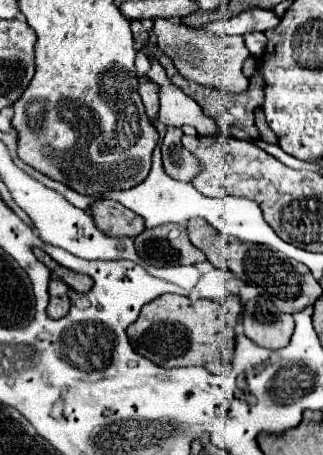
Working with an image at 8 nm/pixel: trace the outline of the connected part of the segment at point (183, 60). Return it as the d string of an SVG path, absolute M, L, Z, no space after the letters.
M162 17L154 19L152 31L156 35L156 47L172 59L174 67L184 79L228 93L242 93L248 89L248 79L242 75L242 63L250 51L246 49L242 37L216 37Z

